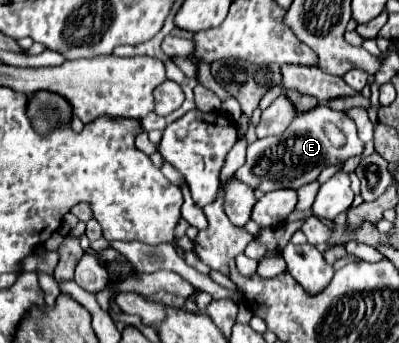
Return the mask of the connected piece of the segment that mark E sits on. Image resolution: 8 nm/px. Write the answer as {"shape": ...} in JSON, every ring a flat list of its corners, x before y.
{"shape":[[327,104,299,114,279,138,255,140,247,146,247,162,235,172,235,178,253,190,271,192,279,188,297,190,303,184,317,180,323,168,345,162,355,156,353,146,361,142,351,118,345,112,335,112]]}

